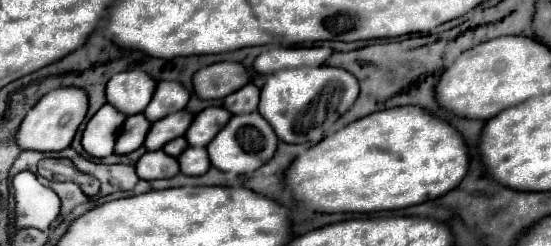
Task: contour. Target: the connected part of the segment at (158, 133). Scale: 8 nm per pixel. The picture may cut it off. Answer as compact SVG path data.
M180 110L176 114L166 116L164 120L158 120L152 124L148 136L146 136L146 150L162 150L164 144L174 140L176 136L184 136L188 130L188 124L192 124L192 114L186 110Z

